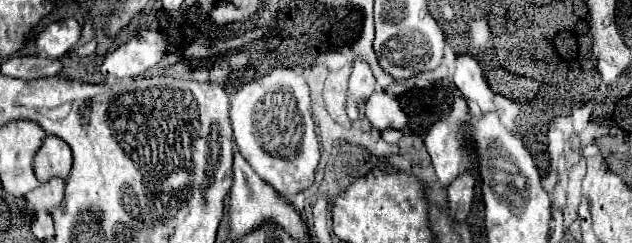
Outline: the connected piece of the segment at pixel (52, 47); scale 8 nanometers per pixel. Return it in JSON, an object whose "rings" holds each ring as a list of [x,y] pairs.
{"rings":[[[75,18],[59,20],[49,24],[45,30],[37,34],[35,46],[37,46],[37,52],[43,52],[49,58],[57,60],[77,44],[79,36],[81,36],[81,26]]]}

